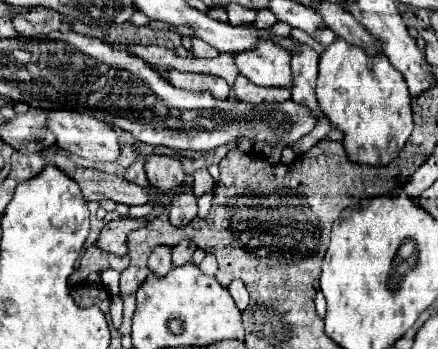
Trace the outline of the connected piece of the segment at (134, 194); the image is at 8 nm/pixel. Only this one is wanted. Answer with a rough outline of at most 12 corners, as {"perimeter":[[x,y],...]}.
{"perimeter":[[69,156],[51,162],[79,184],[89,202],[137,206],[155,198],[125,178],[77,168]]}

